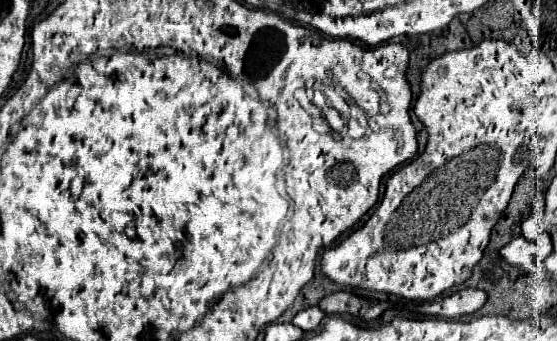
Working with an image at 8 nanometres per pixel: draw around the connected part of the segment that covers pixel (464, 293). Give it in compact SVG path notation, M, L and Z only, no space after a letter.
M459 290L441 300L441 316L457 318L463 314L473 314L485 304L485 300L487 294L483 290Z

